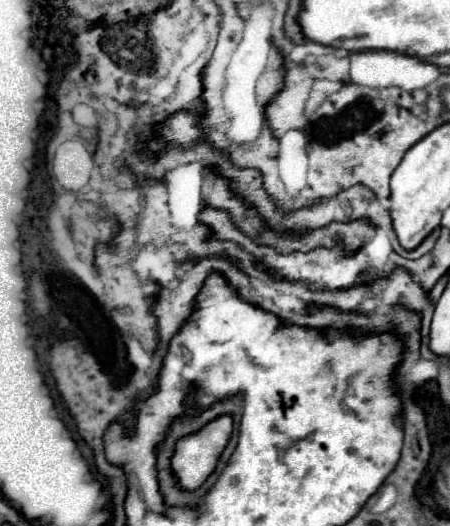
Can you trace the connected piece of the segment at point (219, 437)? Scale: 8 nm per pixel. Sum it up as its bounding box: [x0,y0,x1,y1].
[172,416,232,490]

